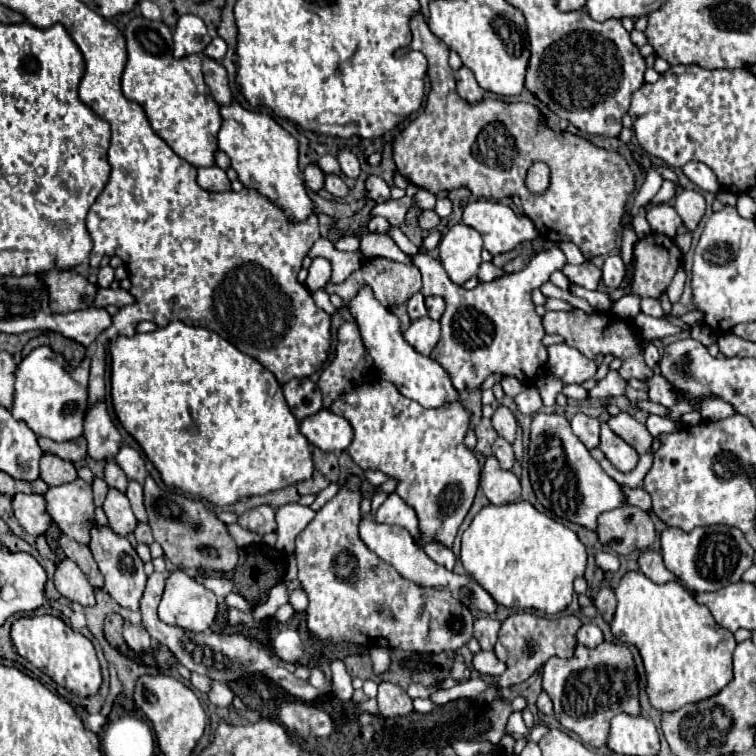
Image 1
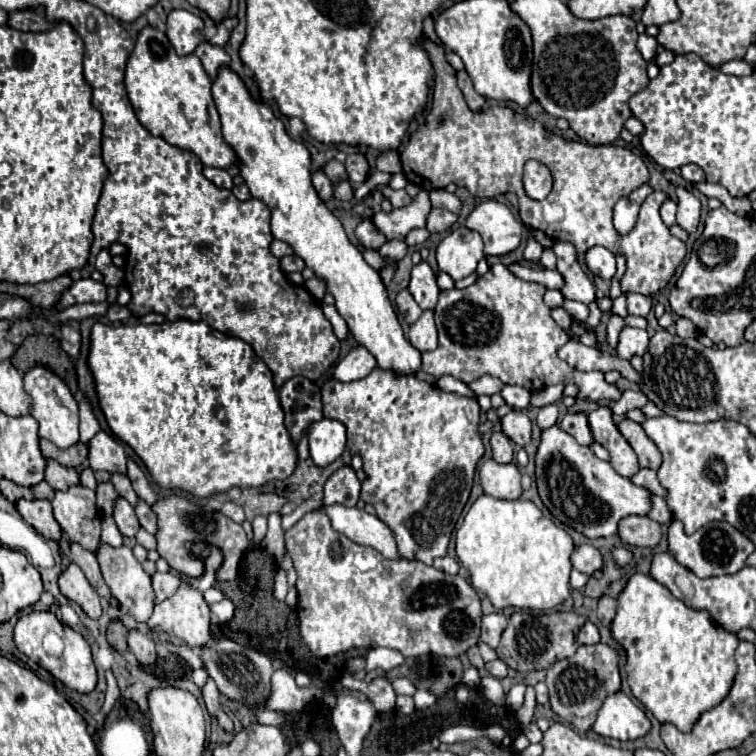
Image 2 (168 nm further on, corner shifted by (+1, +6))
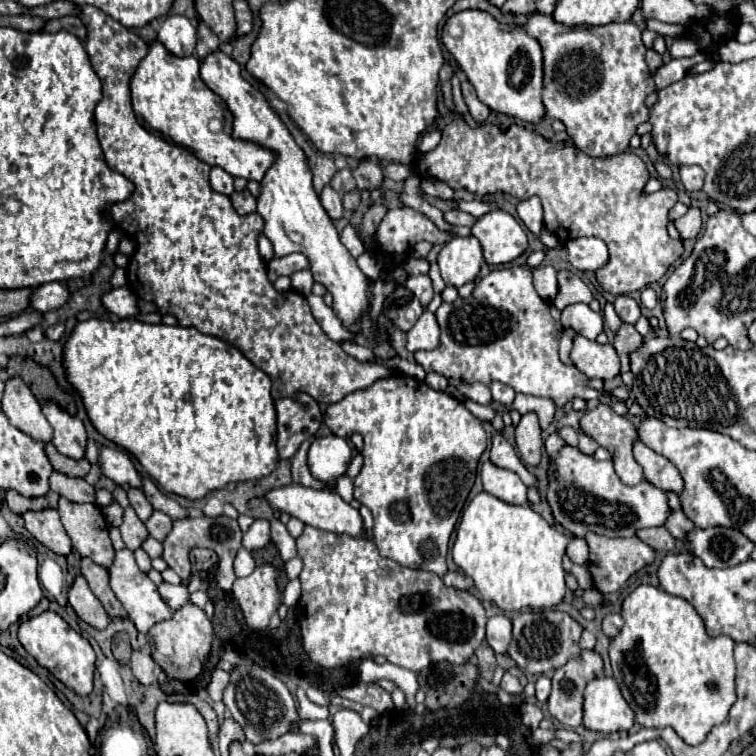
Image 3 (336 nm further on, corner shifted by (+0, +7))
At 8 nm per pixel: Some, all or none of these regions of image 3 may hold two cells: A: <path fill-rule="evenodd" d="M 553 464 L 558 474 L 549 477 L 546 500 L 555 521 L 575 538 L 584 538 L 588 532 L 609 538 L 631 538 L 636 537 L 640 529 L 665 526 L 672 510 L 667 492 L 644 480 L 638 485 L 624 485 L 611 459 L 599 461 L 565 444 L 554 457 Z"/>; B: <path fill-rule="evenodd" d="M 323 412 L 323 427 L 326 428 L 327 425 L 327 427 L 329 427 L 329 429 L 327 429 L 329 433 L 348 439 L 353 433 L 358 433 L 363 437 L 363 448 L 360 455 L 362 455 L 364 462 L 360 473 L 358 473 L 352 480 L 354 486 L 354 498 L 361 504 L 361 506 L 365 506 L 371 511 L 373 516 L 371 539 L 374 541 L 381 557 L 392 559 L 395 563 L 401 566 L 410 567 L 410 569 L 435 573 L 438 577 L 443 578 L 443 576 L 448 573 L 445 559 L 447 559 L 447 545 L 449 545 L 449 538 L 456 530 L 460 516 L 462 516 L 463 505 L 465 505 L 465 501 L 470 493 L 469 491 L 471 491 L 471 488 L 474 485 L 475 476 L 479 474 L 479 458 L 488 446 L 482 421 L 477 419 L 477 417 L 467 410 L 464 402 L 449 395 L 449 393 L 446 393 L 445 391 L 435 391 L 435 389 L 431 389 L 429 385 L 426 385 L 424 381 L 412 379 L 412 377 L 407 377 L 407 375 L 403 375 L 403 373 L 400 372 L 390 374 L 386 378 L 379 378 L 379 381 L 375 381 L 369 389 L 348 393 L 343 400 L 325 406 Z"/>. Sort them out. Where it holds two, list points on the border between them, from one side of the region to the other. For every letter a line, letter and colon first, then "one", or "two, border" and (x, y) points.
A: one
B: one

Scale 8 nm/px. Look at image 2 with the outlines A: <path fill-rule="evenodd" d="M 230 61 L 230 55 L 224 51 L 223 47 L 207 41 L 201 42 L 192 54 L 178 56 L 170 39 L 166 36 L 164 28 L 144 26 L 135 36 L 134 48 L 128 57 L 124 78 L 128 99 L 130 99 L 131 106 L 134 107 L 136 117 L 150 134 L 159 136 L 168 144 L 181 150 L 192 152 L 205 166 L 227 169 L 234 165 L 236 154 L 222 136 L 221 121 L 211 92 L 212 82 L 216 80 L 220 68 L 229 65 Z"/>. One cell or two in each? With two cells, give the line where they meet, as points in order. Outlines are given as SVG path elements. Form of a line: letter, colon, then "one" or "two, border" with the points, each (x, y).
A: two, border (193, 52), (205, 73), (212, 80)

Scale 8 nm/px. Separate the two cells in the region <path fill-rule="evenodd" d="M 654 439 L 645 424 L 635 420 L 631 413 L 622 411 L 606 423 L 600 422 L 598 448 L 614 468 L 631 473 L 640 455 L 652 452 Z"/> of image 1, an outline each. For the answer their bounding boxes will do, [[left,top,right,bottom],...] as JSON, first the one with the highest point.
[[606,411,654,455],[598,422,640,473]]

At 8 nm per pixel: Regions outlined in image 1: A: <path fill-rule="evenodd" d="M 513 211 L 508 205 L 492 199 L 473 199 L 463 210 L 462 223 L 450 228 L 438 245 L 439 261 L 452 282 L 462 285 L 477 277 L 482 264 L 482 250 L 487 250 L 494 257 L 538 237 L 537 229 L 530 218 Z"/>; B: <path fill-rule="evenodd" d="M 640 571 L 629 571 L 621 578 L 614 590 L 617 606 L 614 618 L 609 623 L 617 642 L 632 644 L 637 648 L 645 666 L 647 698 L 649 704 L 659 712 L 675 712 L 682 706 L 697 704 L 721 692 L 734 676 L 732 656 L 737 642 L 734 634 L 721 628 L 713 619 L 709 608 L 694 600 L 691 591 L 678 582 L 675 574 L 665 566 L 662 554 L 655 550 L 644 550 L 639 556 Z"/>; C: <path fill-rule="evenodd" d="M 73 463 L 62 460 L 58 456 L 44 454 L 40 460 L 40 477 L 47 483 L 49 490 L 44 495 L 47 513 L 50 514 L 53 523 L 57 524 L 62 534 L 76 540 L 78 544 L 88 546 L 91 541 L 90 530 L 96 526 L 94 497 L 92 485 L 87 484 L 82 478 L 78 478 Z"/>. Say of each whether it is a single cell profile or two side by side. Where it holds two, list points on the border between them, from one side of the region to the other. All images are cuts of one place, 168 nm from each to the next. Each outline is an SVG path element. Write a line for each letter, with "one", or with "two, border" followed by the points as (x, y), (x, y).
A: two, border (462, 223), (472, 227), (481, 236), (484, 249)
B: two, border (640, 571), (656, 583), (664, 583), (676, 579)
C: two, border (77, 479), (63, 483), (49, 487)

